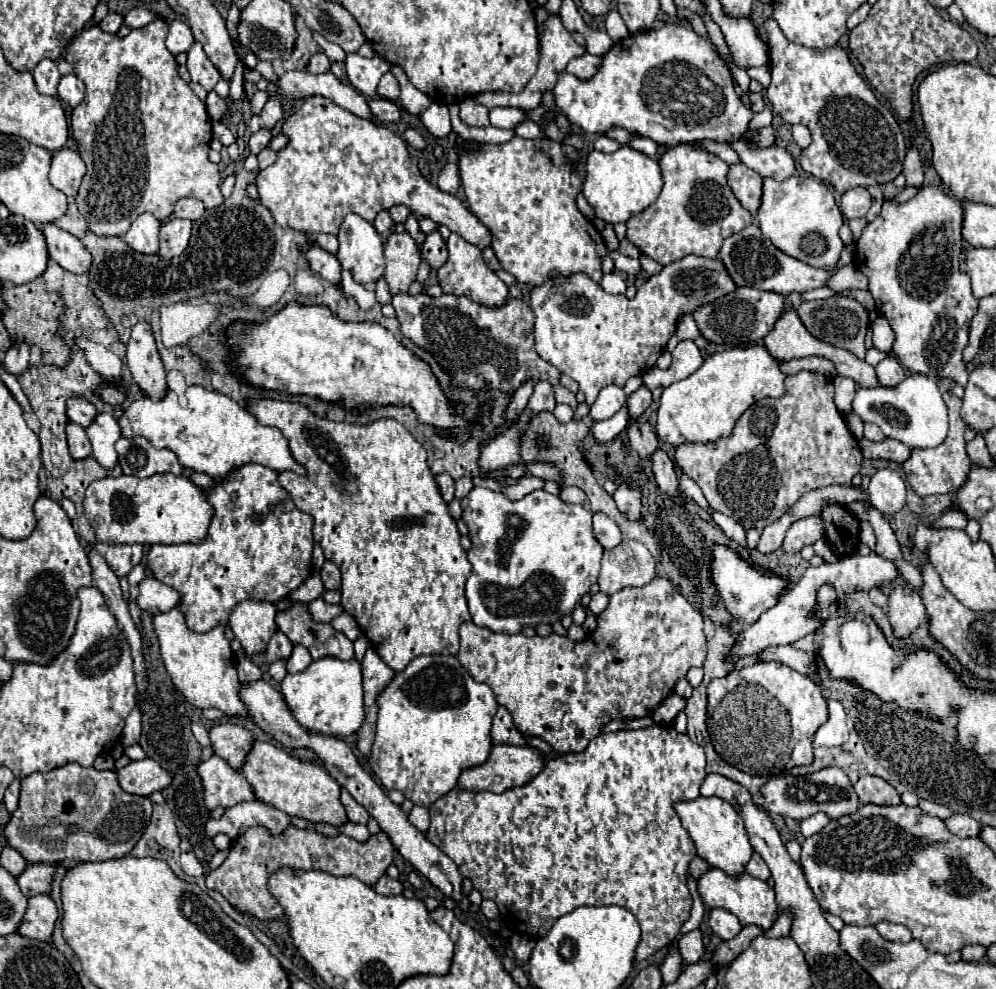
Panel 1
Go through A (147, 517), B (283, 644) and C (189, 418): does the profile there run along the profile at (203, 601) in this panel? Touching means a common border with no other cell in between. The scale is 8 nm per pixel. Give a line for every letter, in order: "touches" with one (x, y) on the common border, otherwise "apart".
A: touches (206, 531)
B: apart
C: touches (249, 462)

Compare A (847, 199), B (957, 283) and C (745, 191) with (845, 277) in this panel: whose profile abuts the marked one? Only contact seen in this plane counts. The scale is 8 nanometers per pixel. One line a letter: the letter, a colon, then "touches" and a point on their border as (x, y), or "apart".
A: apart
B: touches (862, 274)
C: apart

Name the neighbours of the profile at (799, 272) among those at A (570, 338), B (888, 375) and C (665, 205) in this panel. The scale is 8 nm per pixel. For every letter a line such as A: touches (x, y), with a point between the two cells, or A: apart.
A: touches (727, 271)
B: apart
C: touches (730, 236)

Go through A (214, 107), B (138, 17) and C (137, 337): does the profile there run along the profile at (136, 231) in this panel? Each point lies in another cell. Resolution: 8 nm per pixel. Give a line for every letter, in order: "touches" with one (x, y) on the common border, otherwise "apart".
A: apart
B: apart
C: apart

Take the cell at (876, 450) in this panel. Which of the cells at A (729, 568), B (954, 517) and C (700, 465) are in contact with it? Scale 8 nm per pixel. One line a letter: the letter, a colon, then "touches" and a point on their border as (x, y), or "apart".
A: apart
B: apart
C: touches (860, 450)

